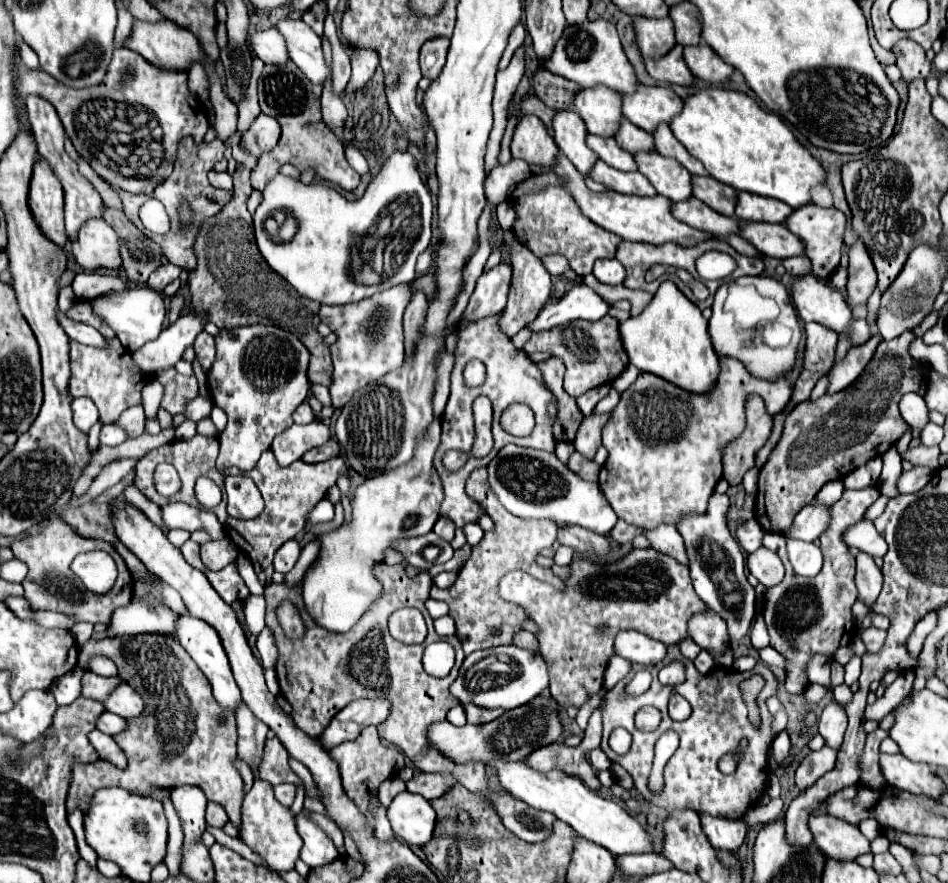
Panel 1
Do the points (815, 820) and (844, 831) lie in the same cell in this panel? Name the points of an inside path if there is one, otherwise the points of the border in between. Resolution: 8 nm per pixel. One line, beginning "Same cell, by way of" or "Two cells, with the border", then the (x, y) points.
Same cell, by way of (830, 833)

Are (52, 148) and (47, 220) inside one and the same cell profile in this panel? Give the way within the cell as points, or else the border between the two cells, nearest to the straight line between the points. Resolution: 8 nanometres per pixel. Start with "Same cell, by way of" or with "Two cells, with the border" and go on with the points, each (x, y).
Two cells, with the border (41, 159), (48, 162), (62, 185), (64, 191), (64, 210)

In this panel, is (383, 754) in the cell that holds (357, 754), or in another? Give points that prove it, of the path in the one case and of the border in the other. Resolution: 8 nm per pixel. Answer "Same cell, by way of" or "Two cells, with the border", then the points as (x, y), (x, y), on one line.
Same cell, by way of (370, 756)

